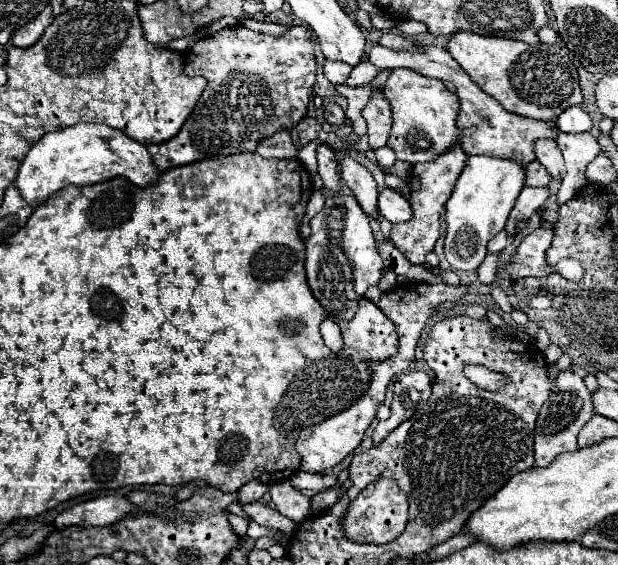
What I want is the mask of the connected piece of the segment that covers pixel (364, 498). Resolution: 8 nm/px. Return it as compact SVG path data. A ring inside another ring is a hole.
M379 478L377 484L369 484L359 492L355 500L347 506L341 524L343 524L343 534L347 540L359 542L359 544L385 544L395 540L408 520L408 498L403 494L403 490L395 484L393 478Z

